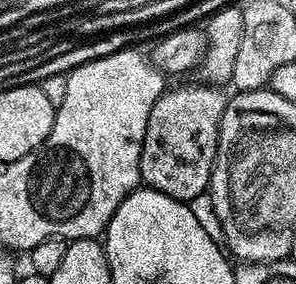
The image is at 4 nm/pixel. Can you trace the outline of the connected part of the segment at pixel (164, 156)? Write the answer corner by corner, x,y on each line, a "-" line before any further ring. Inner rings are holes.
211,83
199,84
165,88
154,107
150,107
146,139
142,139
141,182
149,189
162,191
162,195
185,203
209,192
218,151
218,129
228,105
223,88

